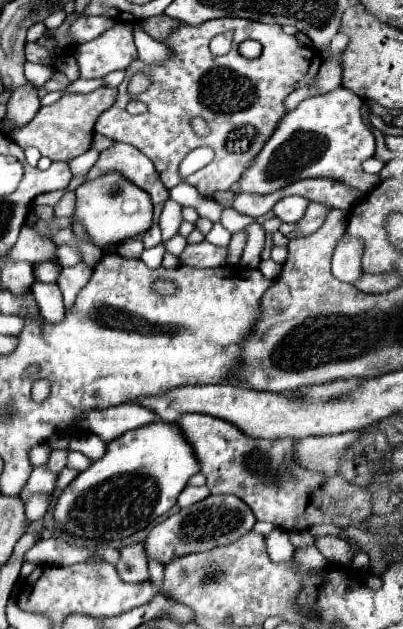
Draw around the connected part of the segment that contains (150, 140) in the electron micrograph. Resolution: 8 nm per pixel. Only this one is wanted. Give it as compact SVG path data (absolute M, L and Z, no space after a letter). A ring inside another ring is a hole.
M240 17L210 19L202 25L182 23L176 27L176 31L172 31L172 35L168 35L164 45L170 49L170 57L166 61L158 65L144 65L140 59L134 59L130 63L126 69L126 79L118 87L116 103L98 117L94 129L108 139L134 145L146 157L150 157L166 189L172 189L182 181L178 175L178 165L192 149L216 149L212 163L186 179L202 193L226 191L240 179L242 171L262 151L264 143L272 137L272 131L276 131L278 121L284 117L284 99L298 87L314 85L323 61L316 49L300 45L296 37L286 35L280 25L266 25ZM226 31L234 31L232 49L224 57L214 57L208 43L214 35ZM252 37L264 45L264 51L258 59L244 59L238 55L238 43ZM136 71L146 71L152 75L150 89L136 97L148 105L146 113L142 115L130 115L126 111L130 99L126 85ZM194 117L202 117L206 121L210 135L202 137L194 133Z

